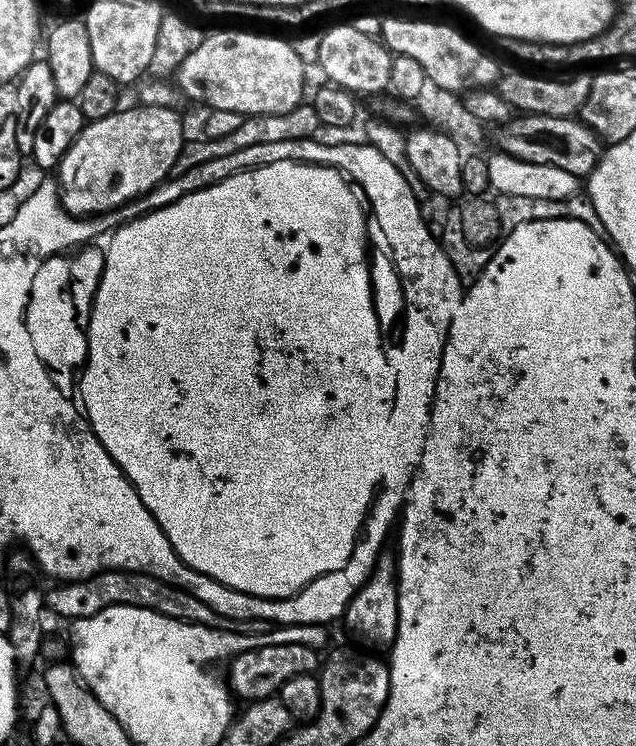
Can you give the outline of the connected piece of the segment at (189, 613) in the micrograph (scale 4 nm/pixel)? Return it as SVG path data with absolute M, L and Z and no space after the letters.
M100 572L89 580L60 582L55 587L56 589L52 593L47 593L47 607L49 609L52 607L58 615L68 616L67 618L72 620L90 618L102 611L103 608L110 606L134 606L135 608L149 608L175 620L185 620L187 624L205 624L207 628L222 630L230 634L264 637L270 631L269 621L226 618L222 614L210 610L210 606L206 606L206 602L194 598L194 594L185 592L177 585L168 584L165 580L156 580L144 572Z

